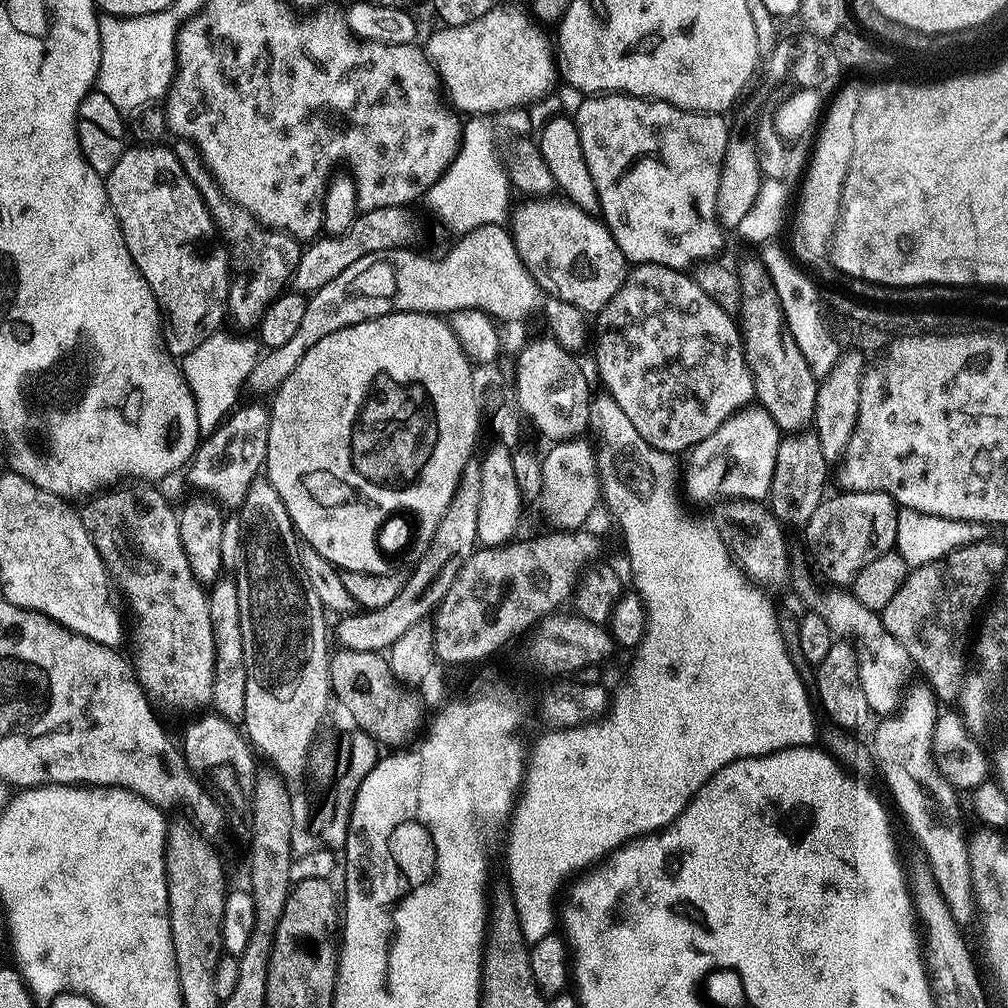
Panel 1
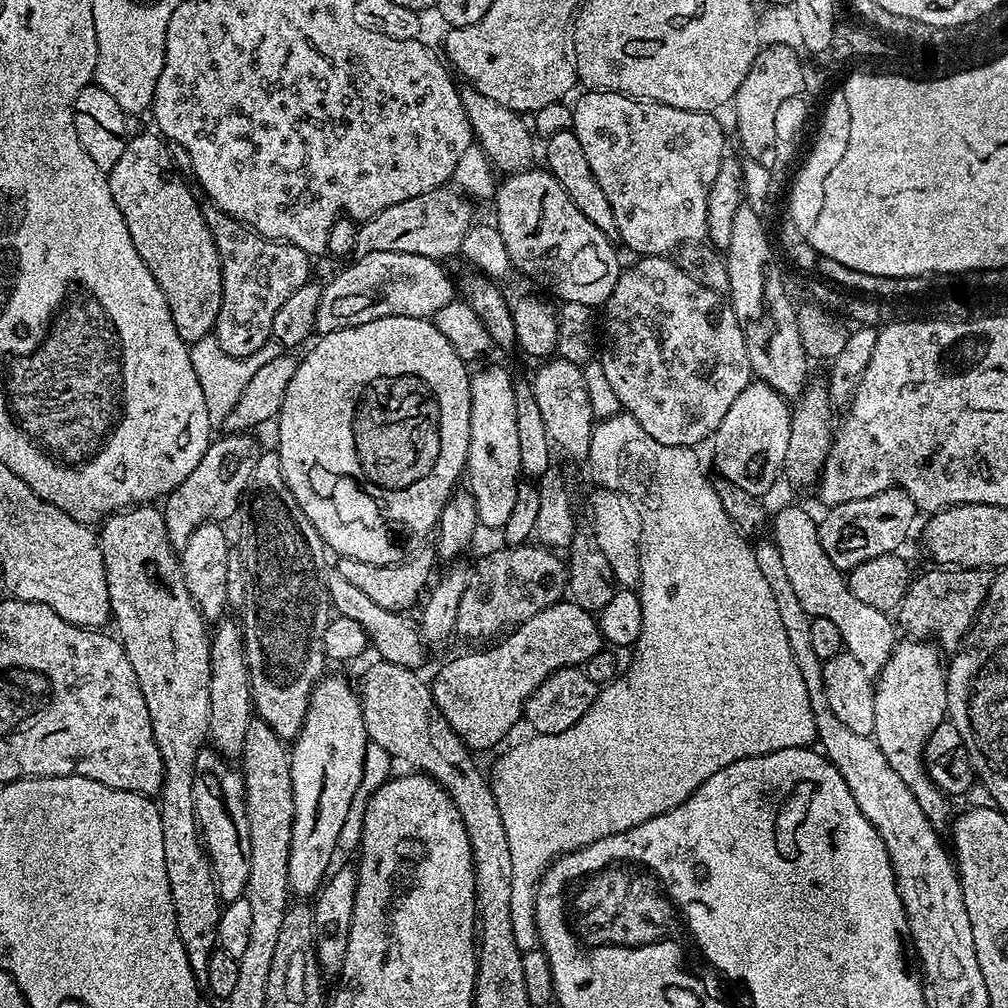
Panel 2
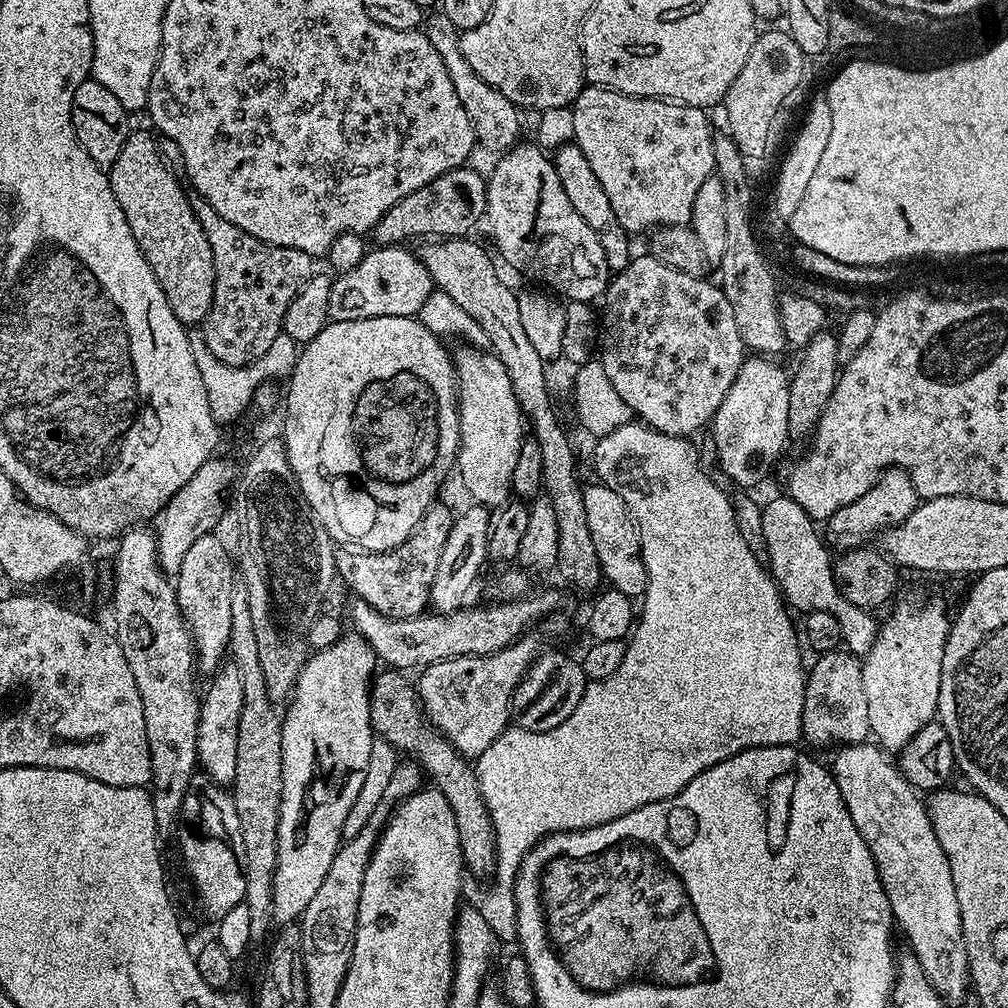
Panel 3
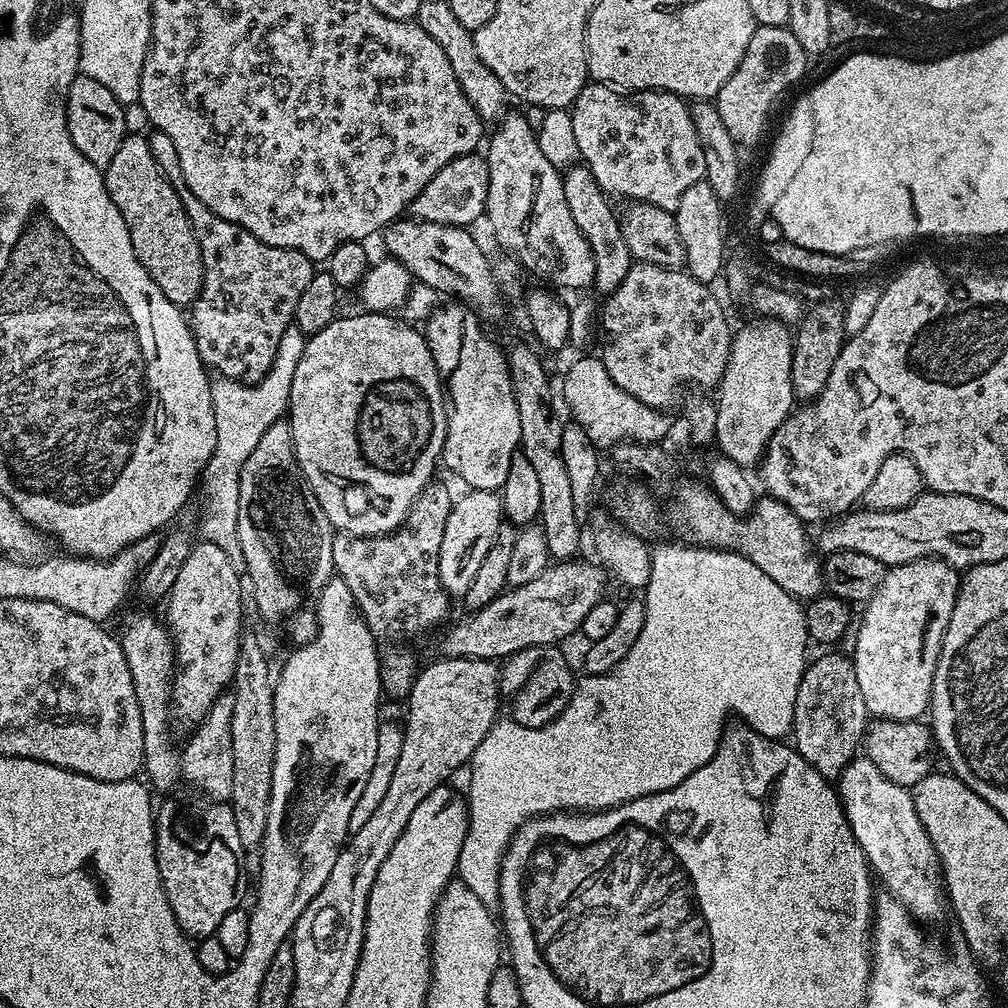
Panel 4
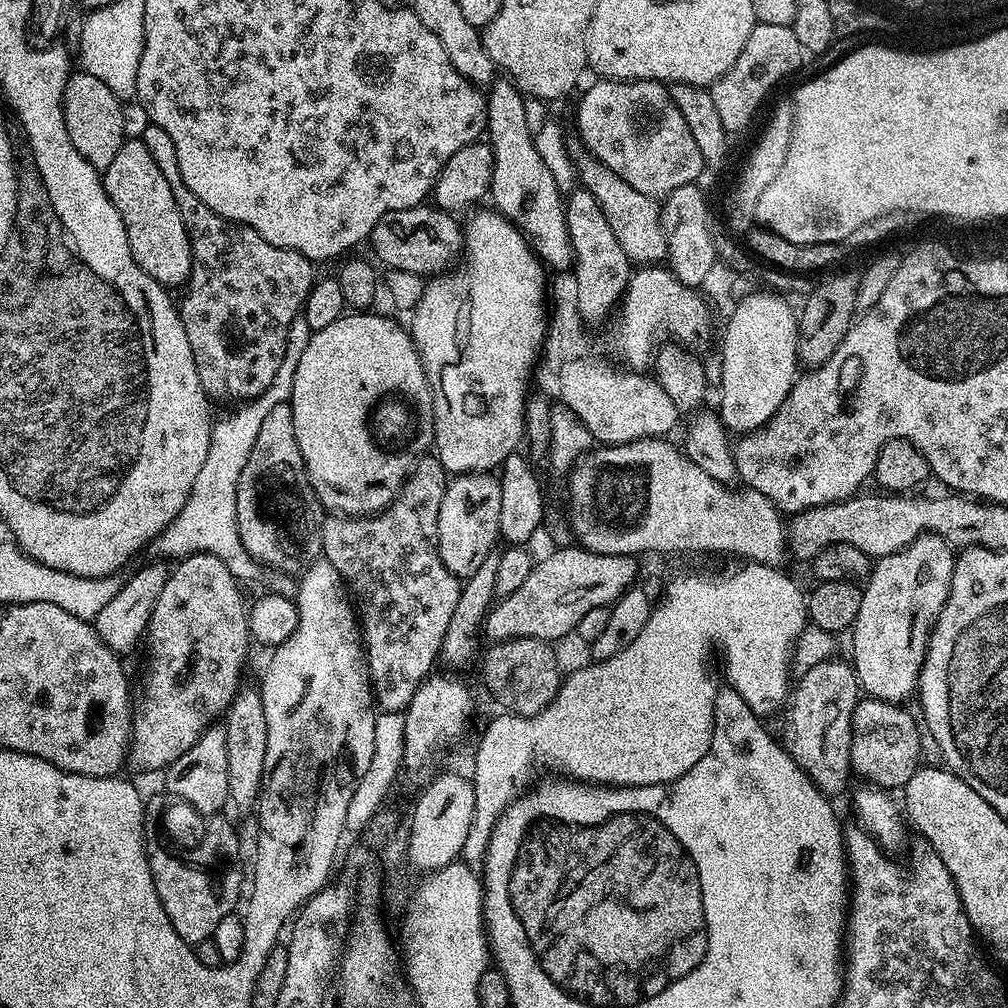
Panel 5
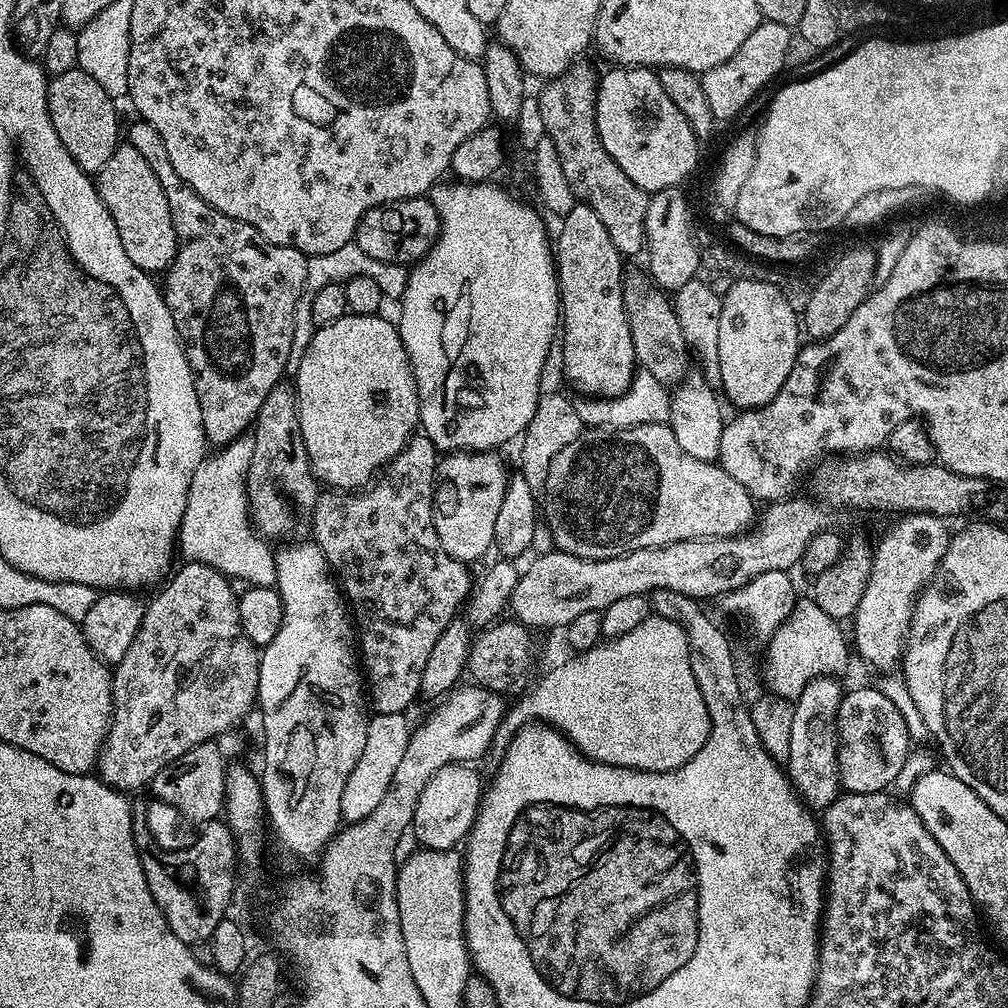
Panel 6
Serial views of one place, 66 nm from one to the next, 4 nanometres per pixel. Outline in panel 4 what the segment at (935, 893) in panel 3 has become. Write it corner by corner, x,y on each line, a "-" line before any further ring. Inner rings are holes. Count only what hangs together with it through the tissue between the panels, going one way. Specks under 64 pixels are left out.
866,758
851,760
844,767
838,781
838,791
850,830
858,846
862,846
869,869
878,877
879,883
880,880
884,883
883,891
895,898
917,922
928,925
942,919
944,912
946,916
944,873
940,871
940,859
926,834
926,826
922,826
922,818
918,818
918,810
914,810
911,791
898,786
898,782
890,782
890,778
886,778
882,770
878,770
878,766
874,766
874,762

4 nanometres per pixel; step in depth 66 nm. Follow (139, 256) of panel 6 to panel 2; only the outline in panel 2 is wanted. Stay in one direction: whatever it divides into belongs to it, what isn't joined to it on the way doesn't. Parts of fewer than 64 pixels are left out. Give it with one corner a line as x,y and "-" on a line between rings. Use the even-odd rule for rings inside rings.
155,131
152,132
140,132
137,136
135,133
129,139
126,150
122,150
122,158
118,158
118,162
114,162
106,174
106,190
126,222
130,238
134,238
134,250
138,250
150,274
154,274
154,282
158,282
178,334
185,344
192,345
209,335
216,326
218,310
222,306
220,255
210,226
206,226
206,218
202,218
201,201
196,200
197,193
188,189
185,177
174,166
168,153
168,144

